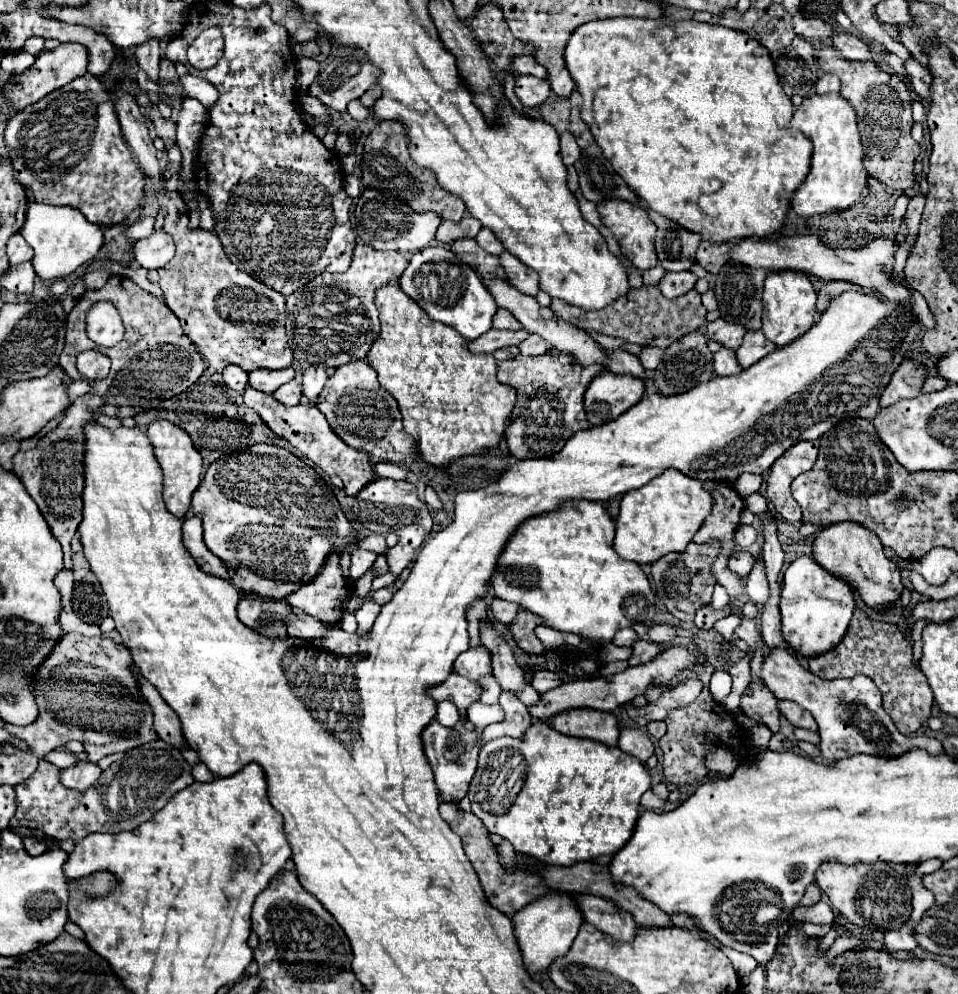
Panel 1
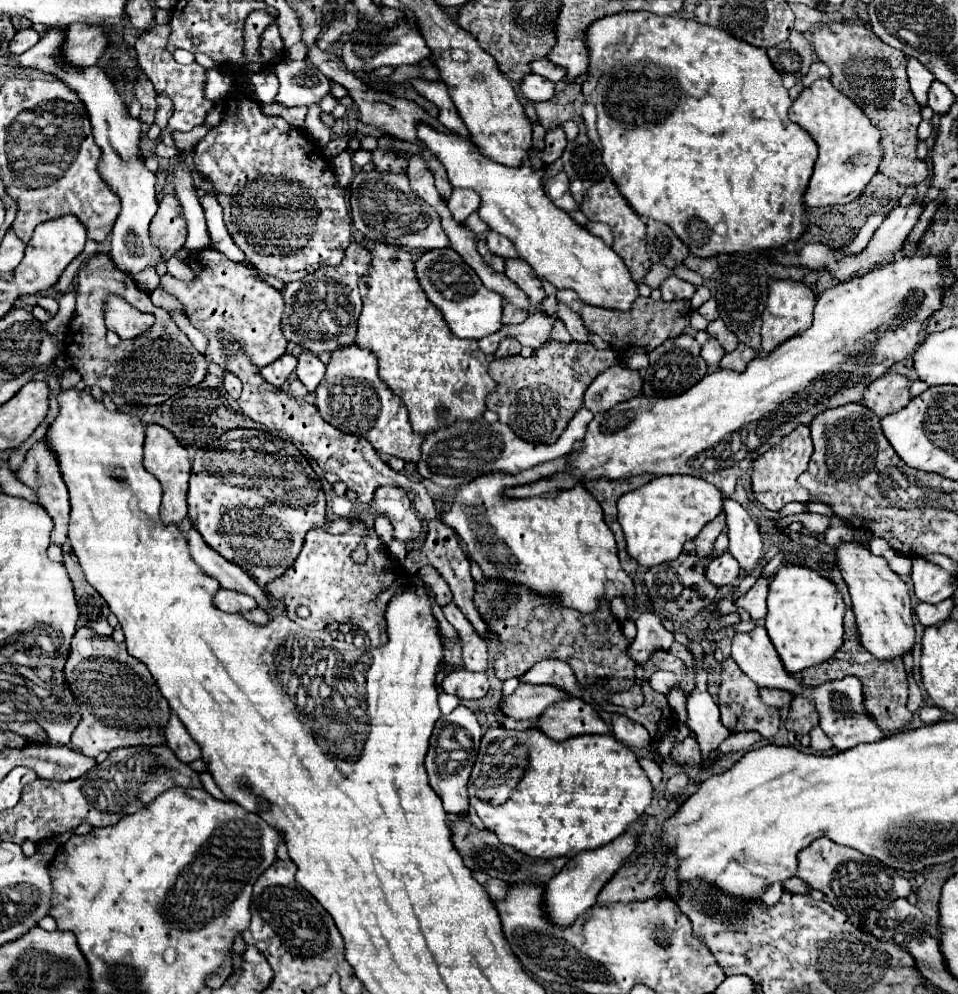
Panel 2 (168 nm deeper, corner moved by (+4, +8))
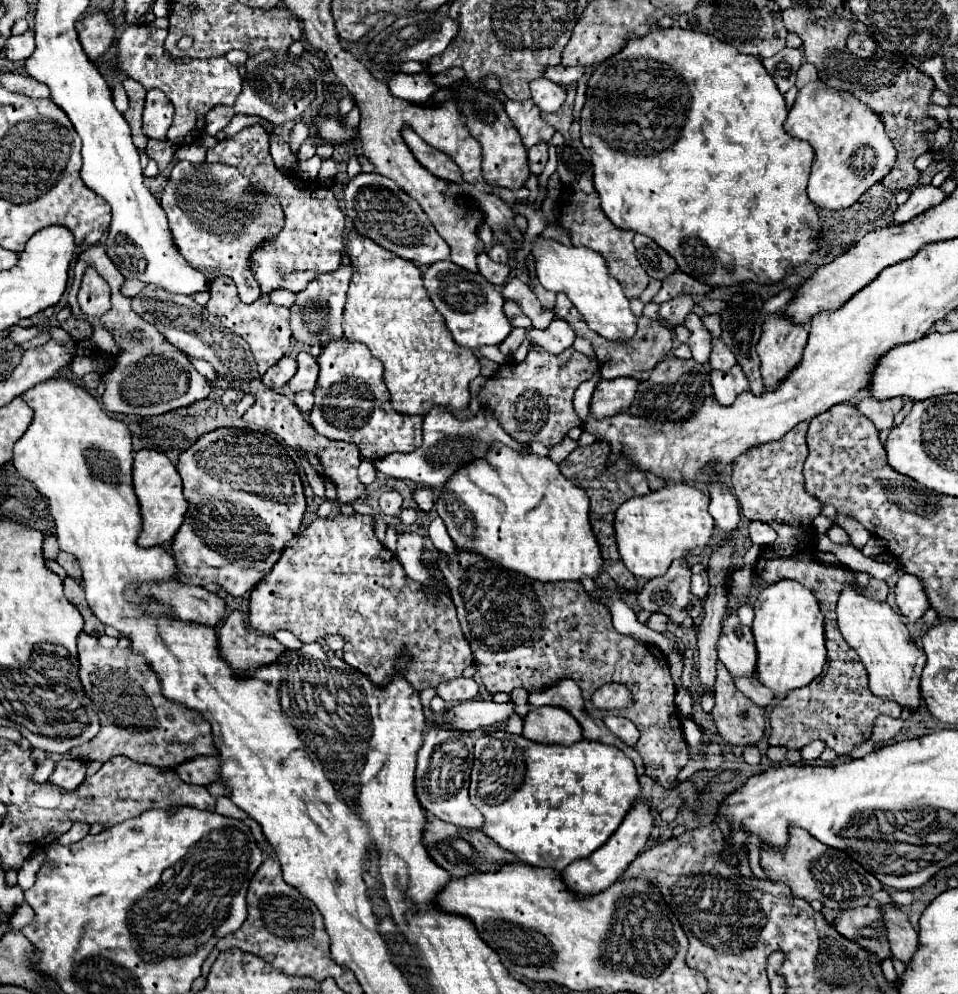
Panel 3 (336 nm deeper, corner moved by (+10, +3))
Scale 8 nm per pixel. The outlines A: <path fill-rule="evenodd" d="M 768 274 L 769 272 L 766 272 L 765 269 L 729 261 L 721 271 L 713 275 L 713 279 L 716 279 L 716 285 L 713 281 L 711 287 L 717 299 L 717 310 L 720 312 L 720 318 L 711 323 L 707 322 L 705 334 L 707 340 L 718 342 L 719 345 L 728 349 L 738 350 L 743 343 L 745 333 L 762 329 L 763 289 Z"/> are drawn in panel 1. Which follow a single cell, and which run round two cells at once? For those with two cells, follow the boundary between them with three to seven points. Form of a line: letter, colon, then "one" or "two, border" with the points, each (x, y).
A: two, border (720, 318), (739, 324), (747, 331)

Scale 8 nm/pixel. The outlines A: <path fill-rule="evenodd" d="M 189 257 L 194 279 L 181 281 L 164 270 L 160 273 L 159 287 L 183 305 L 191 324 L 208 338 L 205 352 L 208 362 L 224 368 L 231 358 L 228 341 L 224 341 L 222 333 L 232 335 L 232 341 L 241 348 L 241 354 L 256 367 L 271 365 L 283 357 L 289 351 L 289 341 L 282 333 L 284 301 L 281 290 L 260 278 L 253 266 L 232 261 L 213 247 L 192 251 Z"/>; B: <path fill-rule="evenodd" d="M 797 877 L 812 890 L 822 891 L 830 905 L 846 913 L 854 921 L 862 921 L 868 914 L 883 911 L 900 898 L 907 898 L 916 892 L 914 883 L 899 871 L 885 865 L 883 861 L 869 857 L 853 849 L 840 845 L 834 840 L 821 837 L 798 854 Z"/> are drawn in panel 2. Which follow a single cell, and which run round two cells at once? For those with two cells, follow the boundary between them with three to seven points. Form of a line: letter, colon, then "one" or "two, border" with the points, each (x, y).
A: one
B: one

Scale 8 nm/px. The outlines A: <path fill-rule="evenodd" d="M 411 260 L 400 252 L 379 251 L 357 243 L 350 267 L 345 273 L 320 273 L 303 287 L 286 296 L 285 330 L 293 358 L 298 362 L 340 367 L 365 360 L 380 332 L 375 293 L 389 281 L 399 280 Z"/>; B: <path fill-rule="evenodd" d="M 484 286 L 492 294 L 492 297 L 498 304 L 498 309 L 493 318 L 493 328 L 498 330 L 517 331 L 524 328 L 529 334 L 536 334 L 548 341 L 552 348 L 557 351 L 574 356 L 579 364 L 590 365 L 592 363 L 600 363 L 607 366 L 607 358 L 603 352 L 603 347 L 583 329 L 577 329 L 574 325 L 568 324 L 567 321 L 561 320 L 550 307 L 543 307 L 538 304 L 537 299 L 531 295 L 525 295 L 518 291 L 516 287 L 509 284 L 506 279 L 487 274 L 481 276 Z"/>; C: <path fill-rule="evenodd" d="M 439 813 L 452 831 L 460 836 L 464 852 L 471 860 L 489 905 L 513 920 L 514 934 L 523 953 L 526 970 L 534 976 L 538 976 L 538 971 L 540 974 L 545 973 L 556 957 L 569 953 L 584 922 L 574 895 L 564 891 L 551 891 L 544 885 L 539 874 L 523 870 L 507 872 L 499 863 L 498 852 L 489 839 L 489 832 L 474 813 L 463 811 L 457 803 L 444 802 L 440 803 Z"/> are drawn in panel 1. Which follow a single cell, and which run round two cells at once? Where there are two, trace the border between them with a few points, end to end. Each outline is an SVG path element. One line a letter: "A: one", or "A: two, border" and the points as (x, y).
A: one
B: two, border (498, 308), (506, 308), (523, 327)
C: two, border (552, 891), (521, 908), (512, 918)

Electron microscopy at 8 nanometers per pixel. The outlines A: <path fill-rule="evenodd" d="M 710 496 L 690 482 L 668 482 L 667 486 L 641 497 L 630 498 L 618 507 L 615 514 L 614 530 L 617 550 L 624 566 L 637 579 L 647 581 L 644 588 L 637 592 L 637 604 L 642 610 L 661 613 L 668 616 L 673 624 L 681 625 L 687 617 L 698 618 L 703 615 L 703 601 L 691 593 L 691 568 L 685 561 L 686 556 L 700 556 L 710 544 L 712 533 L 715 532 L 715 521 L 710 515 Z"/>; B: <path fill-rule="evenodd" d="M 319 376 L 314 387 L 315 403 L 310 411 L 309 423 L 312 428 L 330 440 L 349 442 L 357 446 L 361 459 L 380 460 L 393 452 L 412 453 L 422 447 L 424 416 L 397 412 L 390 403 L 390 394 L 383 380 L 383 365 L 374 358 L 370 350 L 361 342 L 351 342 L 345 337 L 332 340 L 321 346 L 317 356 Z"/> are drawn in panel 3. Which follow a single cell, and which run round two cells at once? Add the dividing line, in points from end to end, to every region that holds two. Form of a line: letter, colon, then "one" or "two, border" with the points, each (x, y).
A: two, border (684, 559), (679, 558), (675, 560), (663, 574), (647, 581)
B: one

